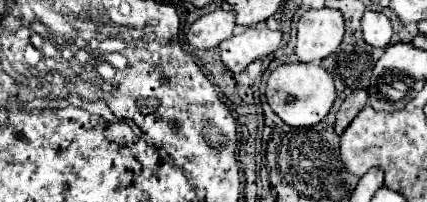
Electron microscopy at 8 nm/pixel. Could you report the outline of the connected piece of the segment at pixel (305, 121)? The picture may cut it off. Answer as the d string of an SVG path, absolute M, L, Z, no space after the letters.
M287 62L277 66L269 80L267 80L267 90L265 90L267 102L271 110L289 126L295 128L309 128L313 124L319 124L331 110L337 90L333 84L331 74L319 66L319 64L309 64L309 62Z

